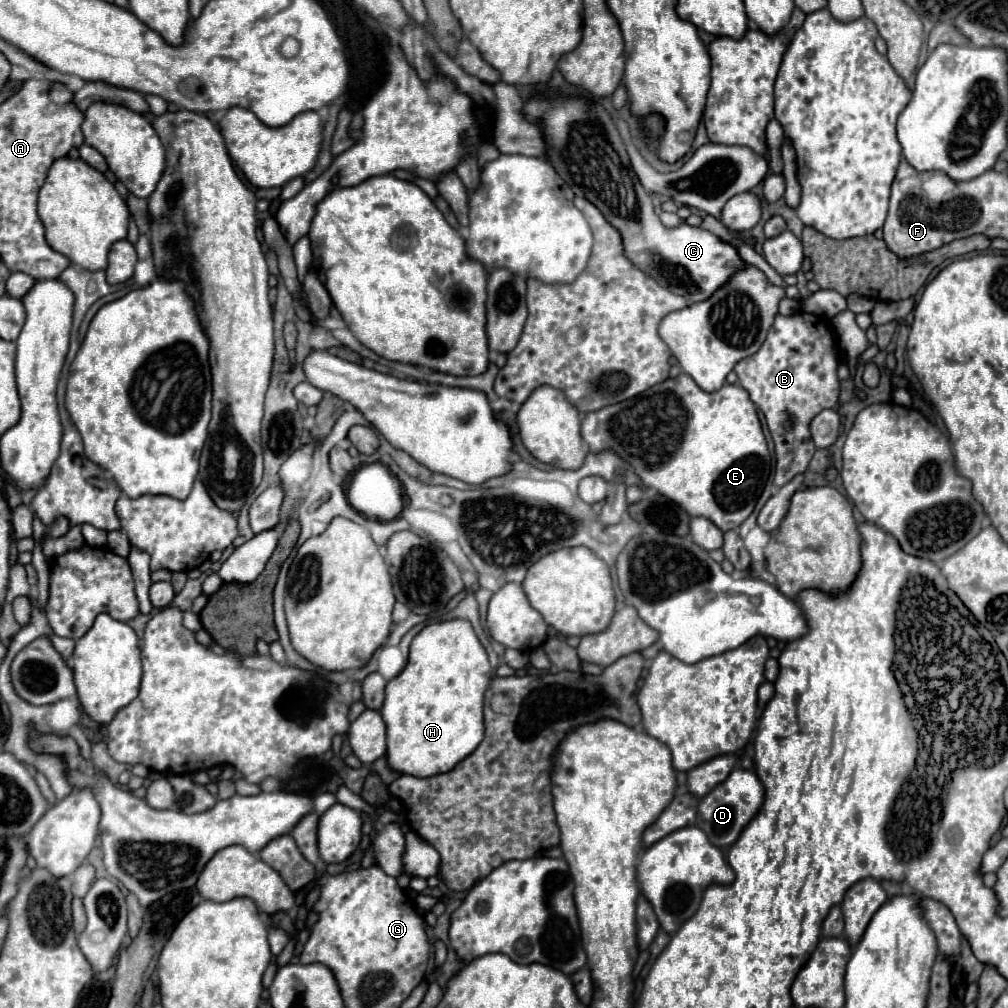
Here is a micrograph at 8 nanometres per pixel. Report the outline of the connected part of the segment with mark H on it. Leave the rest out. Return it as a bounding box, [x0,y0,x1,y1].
[381,620,491,778]

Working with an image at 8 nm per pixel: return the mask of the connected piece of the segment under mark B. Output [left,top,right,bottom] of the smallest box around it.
[735,312,839,486]

